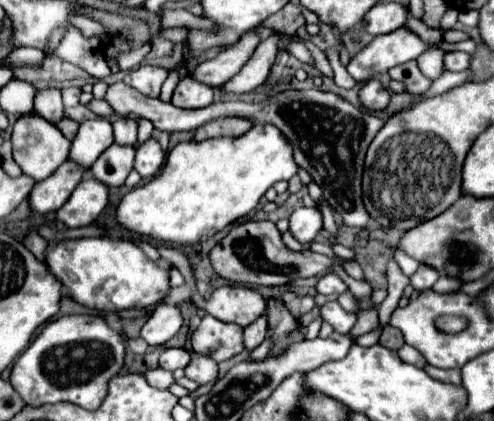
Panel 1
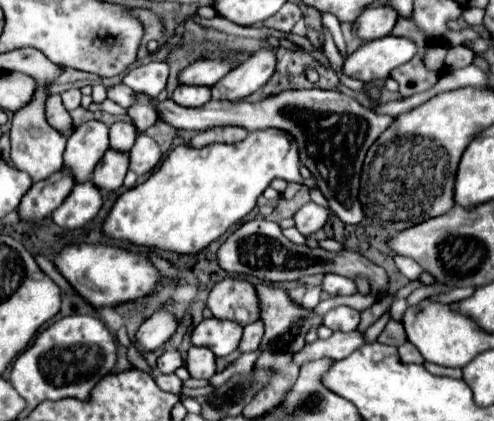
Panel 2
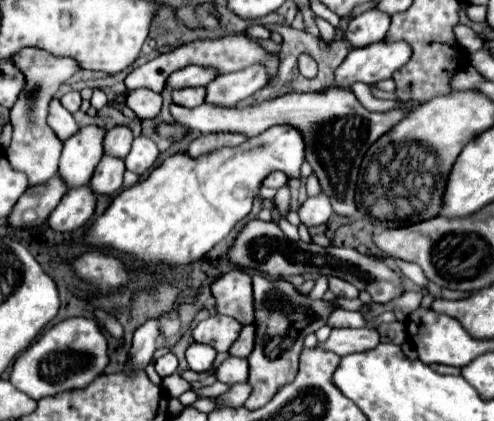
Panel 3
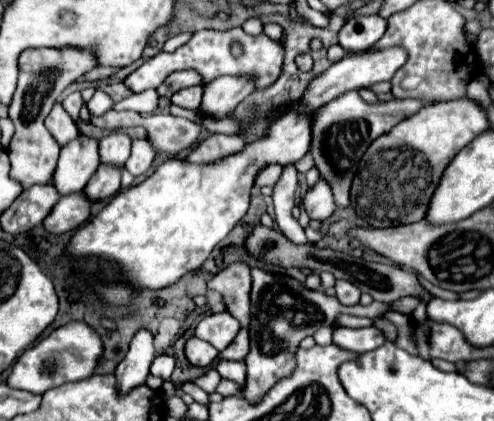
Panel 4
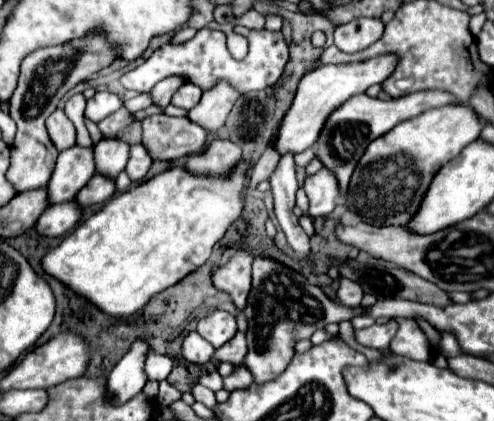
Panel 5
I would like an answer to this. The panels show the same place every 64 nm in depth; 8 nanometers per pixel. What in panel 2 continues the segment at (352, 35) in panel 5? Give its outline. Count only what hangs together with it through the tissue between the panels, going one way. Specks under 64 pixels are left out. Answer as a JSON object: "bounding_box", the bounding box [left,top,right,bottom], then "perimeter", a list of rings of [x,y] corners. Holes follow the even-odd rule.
{"bounding_box":[354,6,398,40],"perimeter":[[[372,6],[366,8],[354,22],[356,36],[362,40],[376,40],[388,36],[398,22],[398,12],[392,6]]]}

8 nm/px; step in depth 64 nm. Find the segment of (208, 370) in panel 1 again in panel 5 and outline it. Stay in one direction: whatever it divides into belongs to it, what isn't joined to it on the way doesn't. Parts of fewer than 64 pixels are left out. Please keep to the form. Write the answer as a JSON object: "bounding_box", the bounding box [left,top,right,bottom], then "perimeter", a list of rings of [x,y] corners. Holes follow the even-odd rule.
{"bounding_box":[182,332,214,364],"perimeter":[[[190,332],[190,334],[184,338],[182,352],[184,352],[184,358],[186,358],[188,362],[206,364],[206,362],[212,360],[214,346],[208,344],[208,342],[206,342],[202,336],[198,336],[196,332]]]}

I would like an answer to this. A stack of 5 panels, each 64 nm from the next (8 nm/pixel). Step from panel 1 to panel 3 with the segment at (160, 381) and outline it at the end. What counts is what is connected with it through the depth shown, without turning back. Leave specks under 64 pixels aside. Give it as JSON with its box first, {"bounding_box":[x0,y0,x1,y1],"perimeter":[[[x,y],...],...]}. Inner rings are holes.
{"bounding_box":[162,374,190,396],"perimeter":[[[172,374],[172,376],[166,376],[166,378],[162,378],[162,388],[170,394],[170,396],[180,396],[180,394],[184,394],[188,388],[190,388],[190,384],[184,380],[184,378],[180,378],[178,374]]]}

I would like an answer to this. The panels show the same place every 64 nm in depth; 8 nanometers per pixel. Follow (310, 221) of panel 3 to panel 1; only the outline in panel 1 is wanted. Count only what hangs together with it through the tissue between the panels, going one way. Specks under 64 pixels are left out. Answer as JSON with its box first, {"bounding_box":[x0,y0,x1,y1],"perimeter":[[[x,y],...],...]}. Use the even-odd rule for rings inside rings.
{"bounding_box":[288,208,322,244],"perimeter":[[[298,208],[288,218],[288,232],[300,242],[310,244],[322,230],[322,214],[318,208]]]}

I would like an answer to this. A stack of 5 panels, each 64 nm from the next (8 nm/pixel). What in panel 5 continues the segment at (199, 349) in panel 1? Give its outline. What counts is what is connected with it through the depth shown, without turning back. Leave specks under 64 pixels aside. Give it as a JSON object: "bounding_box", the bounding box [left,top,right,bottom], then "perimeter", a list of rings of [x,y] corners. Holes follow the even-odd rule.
{"bounding_box":[198,310,236,348],"perimeter":[[[216,310],[212,312],[210,316],[202,318],[198,322],[198,334],[202,338],[206,338],[214,348],[220,348],[224,346],[228,340],[234,338],[236,334],[236,318],[228,312],[222,312],[222,310]]]}

